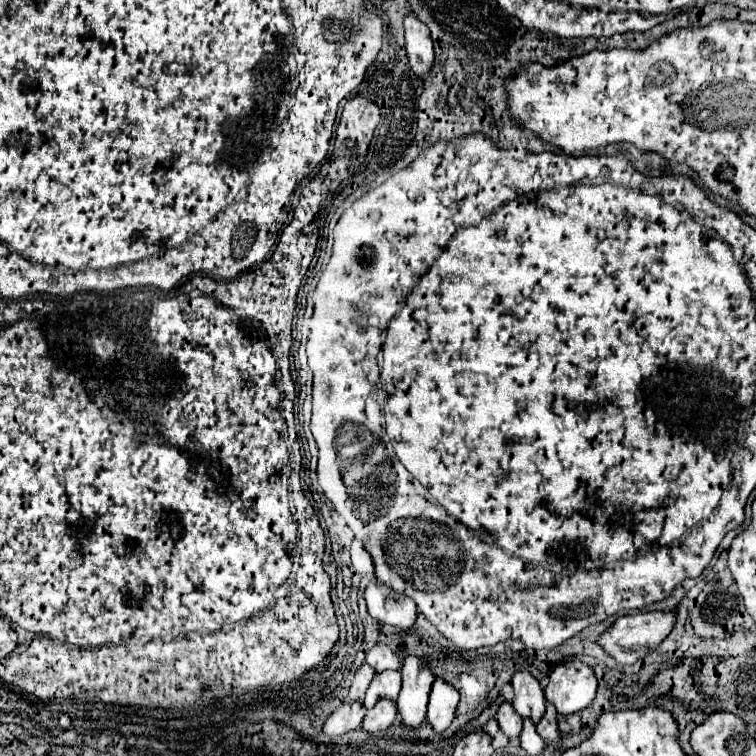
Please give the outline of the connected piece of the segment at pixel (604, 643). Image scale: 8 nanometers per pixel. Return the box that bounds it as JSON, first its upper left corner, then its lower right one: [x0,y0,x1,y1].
[598,612,674,666]

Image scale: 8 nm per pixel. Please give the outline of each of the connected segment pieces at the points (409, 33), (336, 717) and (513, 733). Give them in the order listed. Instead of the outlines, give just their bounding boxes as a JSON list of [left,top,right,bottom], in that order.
[[404,14,434,78],[324,702,366,738],[496,702,522,740]]

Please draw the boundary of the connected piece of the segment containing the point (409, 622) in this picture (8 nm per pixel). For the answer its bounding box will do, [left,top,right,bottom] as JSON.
[364,584,418,630]

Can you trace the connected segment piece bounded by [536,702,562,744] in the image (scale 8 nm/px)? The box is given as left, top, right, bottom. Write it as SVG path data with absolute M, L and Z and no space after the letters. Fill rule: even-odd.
M548 702L548 706L546 706L546 714L544 714L544 718L536 724L536 728L538 728L538 734L540 734L540 738L548 744L548 742L558 742L558 740L562 740L562 734L560 734L560 730L558 730L558 714L556 714L556 710L554 710L554 706Z

